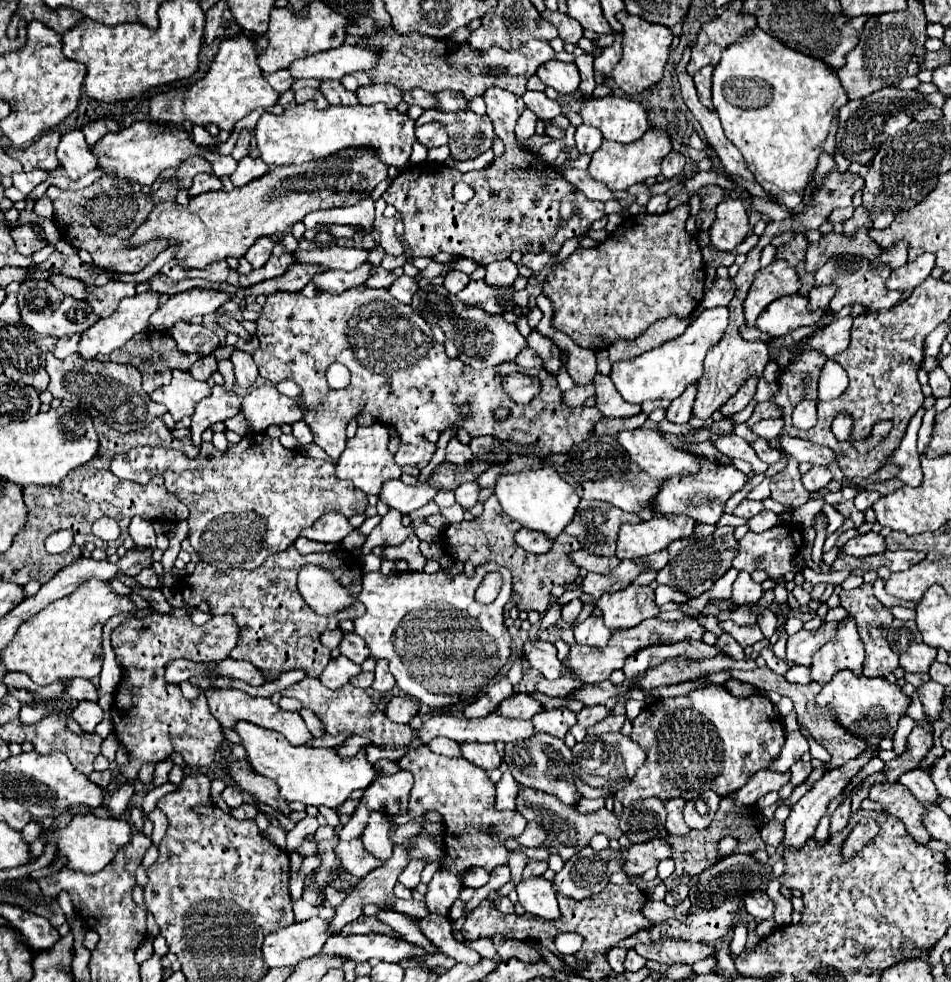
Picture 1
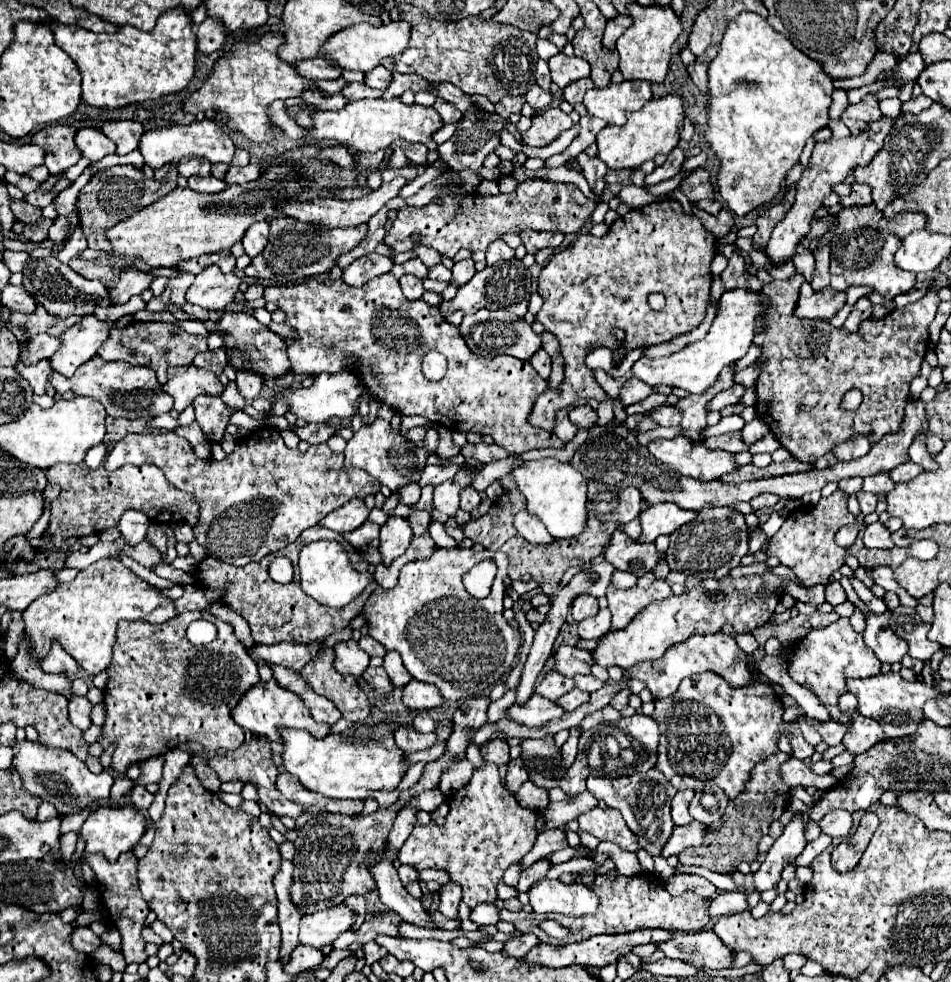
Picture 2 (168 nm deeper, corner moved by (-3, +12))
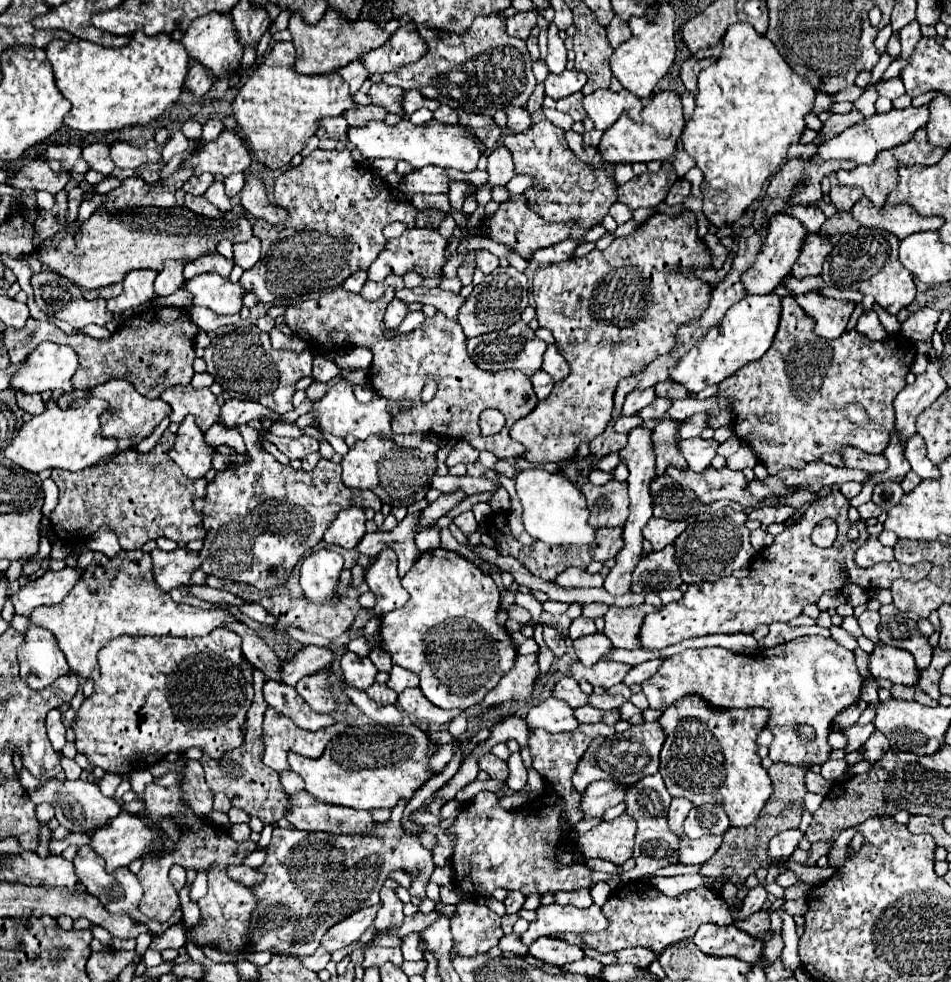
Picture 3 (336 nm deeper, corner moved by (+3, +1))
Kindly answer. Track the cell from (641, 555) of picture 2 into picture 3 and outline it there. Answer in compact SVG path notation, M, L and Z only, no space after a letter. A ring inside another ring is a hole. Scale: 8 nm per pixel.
M674 545L654 551L640 559L638 567L632 575L632 591L662 591L662 589L678 589L682 585L680 569L674 561Z

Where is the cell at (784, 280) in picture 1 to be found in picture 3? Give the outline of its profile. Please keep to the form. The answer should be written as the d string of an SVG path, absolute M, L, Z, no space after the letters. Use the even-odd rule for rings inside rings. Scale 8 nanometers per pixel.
M794 297L782 299L780 327L774 345L766 357L744 365L734 377L718 385L716 397L725 397L734 413L734 433L748 443L758 461L774 475L782 469L802 469L818 461L824 453L832 453L846 445L864 453L882 453L894 431L894 397L906 387L906 375L912 367L916 347L906 337L894 333L886 341L870 341L856 329L846 331L834 341L822 341L814 335L814 319L804 313Z

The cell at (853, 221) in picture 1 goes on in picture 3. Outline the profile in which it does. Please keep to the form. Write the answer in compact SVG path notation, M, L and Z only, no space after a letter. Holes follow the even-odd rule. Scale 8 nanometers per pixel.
M838 185L838 187L832 187L828 195L830 195L832 203L836 203L838 211L850 211L854 207L854 203L862 197L862 189Z

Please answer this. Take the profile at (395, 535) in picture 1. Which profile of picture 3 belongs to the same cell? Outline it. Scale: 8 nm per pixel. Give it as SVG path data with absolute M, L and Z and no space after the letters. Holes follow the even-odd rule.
M384 549L366 573L366 583L370 591L376 595L376 617L382 617L382 613L390 613L408 601L408 593L400 585L396 565L396 553L392 549Z

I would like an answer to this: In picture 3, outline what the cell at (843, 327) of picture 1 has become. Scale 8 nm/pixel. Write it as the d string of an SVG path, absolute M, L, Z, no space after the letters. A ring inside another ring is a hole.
M864 311L862 317L858 319L856 329L872 341L886 341L886 335L888 335L888 331L882 327L876 311Z

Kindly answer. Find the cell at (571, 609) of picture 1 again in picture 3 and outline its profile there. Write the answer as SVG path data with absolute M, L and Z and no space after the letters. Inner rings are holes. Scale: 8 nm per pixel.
M578 617L572 621L570 625L570 639L576 639L576 637L582 637L582 635L592 635L596 633L596 625L592 619L586 619L586 617Z

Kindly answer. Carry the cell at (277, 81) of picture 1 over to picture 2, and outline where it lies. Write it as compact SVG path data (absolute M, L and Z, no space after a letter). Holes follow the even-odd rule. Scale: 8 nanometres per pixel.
M314 58L314 60L300 60L294 64L296 70L300 70L300 74L304 74L304 78L308 80L334 80L340 78L340 68L338 66L330 66L328 62L324 62L322 58Z

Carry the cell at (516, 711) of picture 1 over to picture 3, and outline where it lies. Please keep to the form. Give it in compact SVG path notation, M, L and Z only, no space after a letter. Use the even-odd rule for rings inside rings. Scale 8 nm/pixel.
M564 677L554 685L552 695L556 699L566 701L570 707L584 707L588 703L588 695L580 689L578 681L574 681L572 677Z

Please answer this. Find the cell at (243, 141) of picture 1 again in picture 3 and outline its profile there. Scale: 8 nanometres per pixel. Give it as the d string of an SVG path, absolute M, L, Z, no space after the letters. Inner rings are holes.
M230 175L226 181L224 181L224 187L226 187L226 195L228 197L234 197L242 191L244 187L244 177L242 175Z

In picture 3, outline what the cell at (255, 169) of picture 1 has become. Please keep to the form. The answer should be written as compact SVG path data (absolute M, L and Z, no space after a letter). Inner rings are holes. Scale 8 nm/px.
M214 181L210 187L208 187L208 191L204 193L204 197L214 205L214 207L218 207L222 213L226 213L226 211L230 211L230 199L226 197L226 193L224 193L224 185L220 183L220 181Z

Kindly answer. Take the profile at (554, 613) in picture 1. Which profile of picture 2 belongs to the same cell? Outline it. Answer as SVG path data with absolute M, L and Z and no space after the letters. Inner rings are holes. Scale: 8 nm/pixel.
M510 688L504 692L500 700L492 702L488 708L488 722L498 722L500 718L504 718L504 710L514 702L514 698L516 698L516 688Z

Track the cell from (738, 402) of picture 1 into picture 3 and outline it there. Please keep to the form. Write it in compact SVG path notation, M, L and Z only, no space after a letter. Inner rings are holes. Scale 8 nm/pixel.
M694 413L692 417L684 419L678 423L678 439L690 439L690 437L698 437L704 429L706 429L706 413Z

